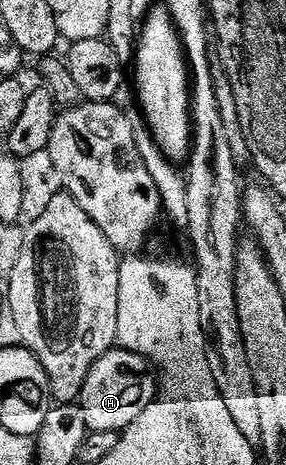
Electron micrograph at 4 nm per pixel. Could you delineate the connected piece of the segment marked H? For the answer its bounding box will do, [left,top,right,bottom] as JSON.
[79,349,150,433]

